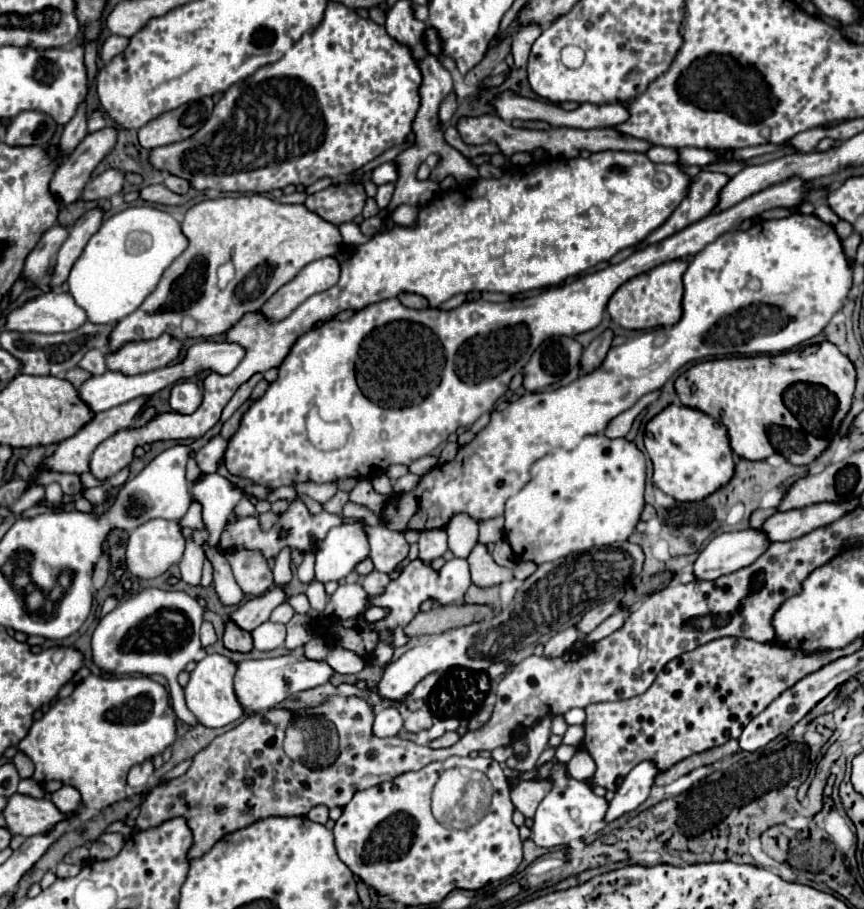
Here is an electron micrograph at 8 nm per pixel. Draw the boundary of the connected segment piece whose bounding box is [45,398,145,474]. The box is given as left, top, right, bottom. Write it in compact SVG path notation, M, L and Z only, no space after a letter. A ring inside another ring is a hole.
M137 398L137 400L125 402L121 406L115 406L111 410L105 410L105 412L95 414L93 420L87 426L83 426L75 436L63 440L57 446L57 450L49 458L45 458L45 468L47 470L53 470L53 472L75 472L75 474L89 472L89 458L91 458L91 452L97 448L97 444L103 442L105 438L109 438L113 432L117 432L121 428L129 428L131 426L131 420L143 408L143 404L145 404L145 398Z

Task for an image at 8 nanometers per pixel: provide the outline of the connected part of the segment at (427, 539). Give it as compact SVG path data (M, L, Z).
M429 530L419 536L419 560L431 562L447 552L447 532L445 530Z

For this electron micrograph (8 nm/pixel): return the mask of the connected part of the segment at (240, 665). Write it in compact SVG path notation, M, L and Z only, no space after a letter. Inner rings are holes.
M301 652L285 654L279 658L269 658L269 660L247 660L247 662L237 662L237 672L235 672L235 696L245 710L245 714L269 710L289 696L321 686L331 678L333 670L327 666L327 662L315 662L307 660Z

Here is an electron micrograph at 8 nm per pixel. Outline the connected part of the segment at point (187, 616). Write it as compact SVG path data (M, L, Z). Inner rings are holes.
M147 588L131 598L117 604L113 612L99 620L91 648L95 664L103 670L115 674L161 674L169 680L171 696L173 696L173 710L177 718L185 724L195 726L197 718L189 712L183 698L183 688L177 684L179 672L193 660L201 660L205 656L203 646L199 642L199 626L203 622L201 606L197 600L187 596L185 592L177 590L157 590Z

